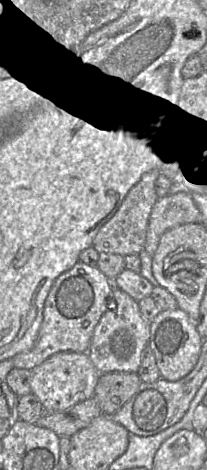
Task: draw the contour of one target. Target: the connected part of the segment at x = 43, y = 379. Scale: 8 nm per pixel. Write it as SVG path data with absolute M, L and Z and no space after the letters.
M58 352L31 370L31 392L39 399L45 412L64 411L93 397L99 375L88 353Z

